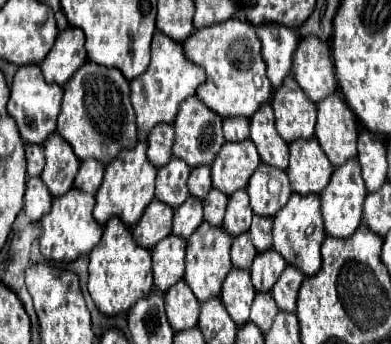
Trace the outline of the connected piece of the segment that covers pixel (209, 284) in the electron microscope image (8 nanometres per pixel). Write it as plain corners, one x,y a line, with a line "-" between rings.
203,221
199,229
187,239
187,271
185,271
185,281
193,289
195,297
205,303
211,297
217,297
221,293
221,285
225,281
225,275
231,271
231,259
229,259
229,249
231,249
233,237
223,229
223,227
213,227

